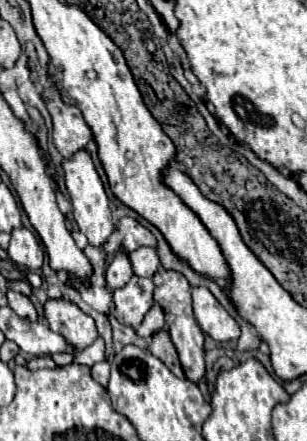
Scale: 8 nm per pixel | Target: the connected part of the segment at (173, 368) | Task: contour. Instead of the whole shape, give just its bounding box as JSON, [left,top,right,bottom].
[149,329,185,379]

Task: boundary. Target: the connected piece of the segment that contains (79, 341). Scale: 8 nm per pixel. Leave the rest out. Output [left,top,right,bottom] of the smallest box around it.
[45,299,99,353]

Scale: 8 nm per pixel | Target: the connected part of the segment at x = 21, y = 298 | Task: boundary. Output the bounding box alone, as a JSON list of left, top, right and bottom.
[7,291,37,321]

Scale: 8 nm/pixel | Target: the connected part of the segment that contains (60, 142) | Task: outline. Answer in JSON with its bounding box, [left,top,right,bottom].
[45,89,93,159]

